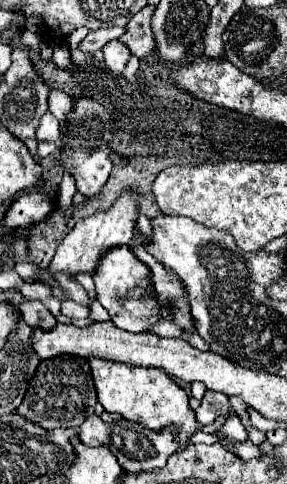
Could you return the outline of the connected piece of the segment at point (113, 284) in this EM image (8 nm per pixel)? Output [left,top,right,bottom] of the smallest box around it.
[93,246,163,334]

